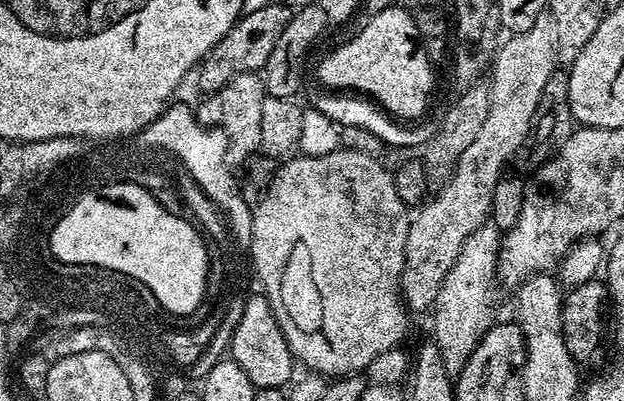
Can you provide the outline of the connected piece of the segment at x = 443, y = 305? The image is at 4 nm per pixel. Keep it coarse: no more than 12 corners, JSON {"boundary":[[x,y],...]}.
{"boundary":[[502,231],[470,236],[431,311],[452,380],[494,324]]}

